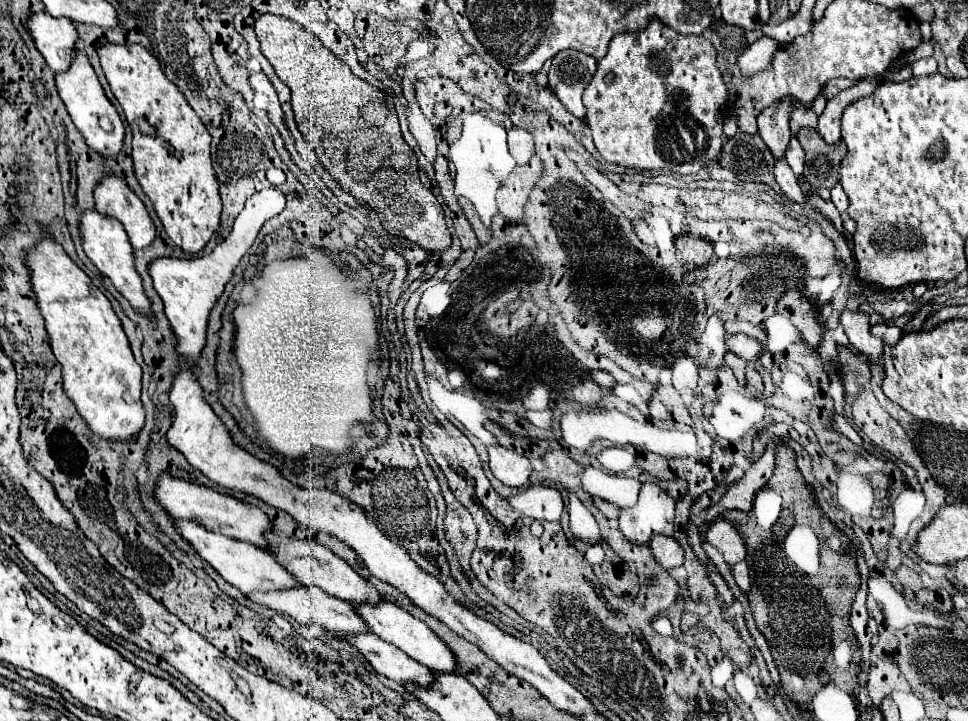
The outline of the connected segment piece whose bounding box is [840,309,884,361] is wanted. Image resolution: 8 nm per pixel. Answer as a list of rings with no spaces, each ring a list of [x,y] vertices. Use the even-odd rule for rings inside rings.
[[[844,309],[840,315],[840,323],[850,339],[850,343],[866,357],[878,361],[878,357],[882,355],[882,339],[870,333],[870,315],[862,313],[862,311],[850,311]]]

